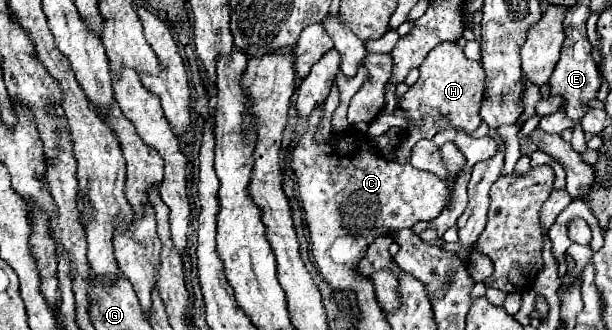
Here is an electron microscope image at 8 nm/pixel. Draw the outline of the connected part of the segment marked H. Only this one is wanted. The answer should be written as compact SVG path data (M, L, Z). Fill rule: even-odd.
M442 42L440 46L436 46L436 50L432 50L432 54L428 54L428 58L424 60L424 64L420 66L420 78L414 86L410 86L410 90L400 98L400 106L402 110L406 110L406 118L420 118L424 116L428 126L408 126L406 128L406 142L402 142L398 146L396 152L396 160L398 162L408 162L410 150L412 146L422 140L422 138L432 138L438 128L432 126L434 120L438 118L438 114L448 114L450 122L466 132L472 132L480 126L482 118L480 118L480 102L484 98L484 68L480 66L478 60L468 60L462 52L462 48L458 46L458 42Z

